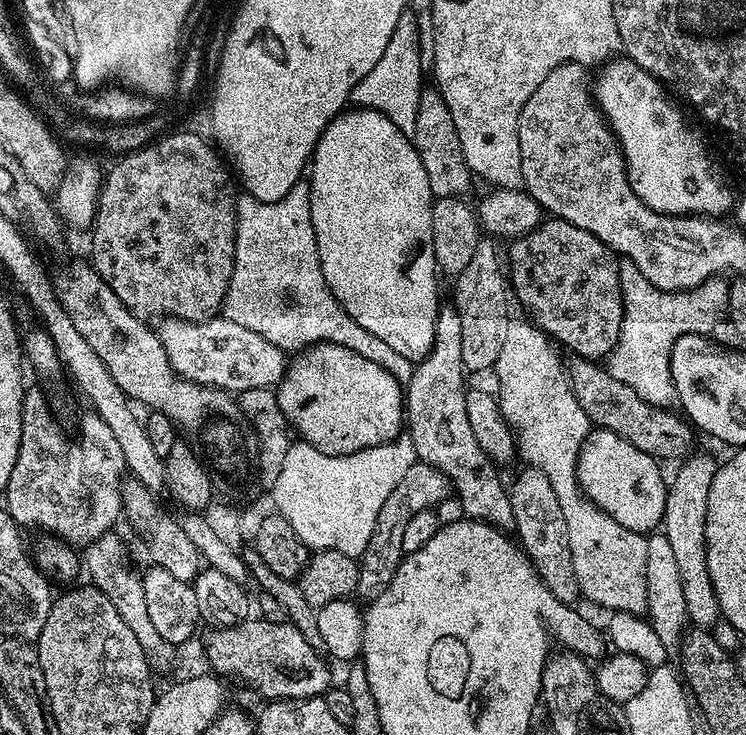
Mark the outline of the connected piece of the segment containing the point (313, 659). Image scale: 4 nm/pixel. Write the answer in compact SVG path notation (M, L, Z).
M249 618L241 624L230 624L215 629L212 637L207 637L207 663L213 673L221 677L233 676L252 688L257 688L265 697L265 701L273 700L305 700L311 696L323 697L333 683L332 672L323 660L321 653L306 642L302 634L292 623L275 624L263 618Z

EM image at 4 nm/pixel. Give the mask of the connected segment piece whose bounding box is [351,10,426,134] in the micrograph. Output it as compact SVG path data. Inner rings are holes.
M409 10L402 14L402 18L398 18L398 26L394 26L394 34L390 34L390 42L382 58L378 58L370 74L362 78L364 88L360 88L360 96L352 96L351 103L358 108L368 108L368 96L372 96L374 110L386 114L386 118L390 118L390 122L394 122L394 126L398 126L398 130L405 134L415 133L420 93L426 88L424 71L426 65L419 52L418 22L414 12Z

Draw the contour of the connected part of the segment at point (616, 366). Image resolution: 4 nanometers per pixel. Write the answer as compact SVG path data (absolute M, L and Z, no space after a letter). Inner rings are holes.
M621 259L620 289L624 291L624 321L620 342L610 357L611 374L618 378L618 382L626 382L626 386L630 386L651 405L673 407L677 403L677 390L670 366L674 344L686 334L703 336L711 333L711 328L720 319L725 319L729 281L713 278L688 292L663 292L636 269L634 262Z

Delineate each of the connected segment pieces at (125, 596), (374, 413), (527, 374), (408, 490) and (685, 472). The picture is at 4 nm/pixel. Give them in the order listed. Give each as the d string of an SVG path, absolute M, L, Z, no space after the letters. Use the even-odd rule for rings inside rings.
M109 534L94 544L83 545L82 548L82 564L86 570L88 567L88 576L92 579L89 581L98 590L102 590L102 594L106 594L106 598L110 598L110 602L114 602L114 610L118 610L122 622L126 622L126 626L130 626L134 638L138 638L138 646L142 646L149 661L155 662L157 665L159 665L158 663L164 664L167 660L169 663L174 656L173 645L166 643L162 634L158 634L157 628L150 623L150 613L146 610L143 579L139 575L124 576L124 570L128 564L127 556L128 554L120 545L116 534Z
M314 344L305 348L289 363L275 394L291 431L314 446L314 450L322 450L322 454L345 456L358 450L382 446L401 435L406 424L406 392L401 381L396 380L390 370L382 370L378 362L370 362L370 358L362 358L362 354L354 354L354 350L346 346Z
M513 319L498 352L494 375L500 387L498 399L502 414L516 433L516 447L531 467L541 471L554 486L562 506L570 540L574 572L580 595L593 600L609 613L629 612L644 616L646 596L646 546L648 536L626 530L584 495L578 482L580 447L588 440L590 421L568 383L565 361L560 361L557 345L531 320Z
M416 463L406 470L402 482L394 486L390 498L382 510L378 510L378 522L374 526L374 534L370 534L370 542L366 542L366 550L358 557L360 566L359 591L365 592L368 598L375 598L388 589L396 571L400 569L400 561L404 559L405 552L402 550L402 537L406 535L406 526L410 518L421 516L424 512L431 512L438 504L450 496L452 483L442 475L434 466Z
M697 451L679 465L676 477L671 477L666 494L666 510L662 521L662 531L670 538L678 570L682 577L682 590L686 597L689 621L697 628L711 629L715 620L721 619L720 603L714 594L714 582L710 582L710 566L706 566L706 502L710 498L710 482L718 460Z

